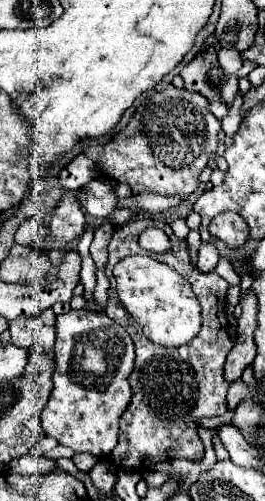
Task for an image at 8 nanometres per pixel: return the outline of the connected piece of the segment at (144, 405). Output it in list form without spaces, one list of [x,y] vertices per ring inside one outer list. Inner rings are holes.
[[[137,212],[133,222],[119,226],[109,242],[109,262],[105,266],[105,274],[111,282],[105,314],[115,324],[125,326],[125,330],[129,332],[129,336],[133,338],[133,344],[135,344],[135,366],[129,376],[133,396],[131,396],[131,402],[129,402],[125,414],[121,416],[119,444],[109,454],[109,460],[117,468],[131,468],[131,470],[133,468],[145,470],[145,466],[149,468],[157,462],[167,462],[167,460],[175,460],[175,458],[187,458],[187,460],[201,458],[203,442],[199,440],[199,434],[197,434],[197,422],[201,418],[221,416],[227,410],[225,396],[227,396],[229,384],[223,378],[223,364],[225,364],[225,356],[233,348],[233,344],[229,340],[229,332],[227,332],[227,318],[225,318],[225,298],[227,298],[229,284],[219,274],[201,274],[195,266],[191,266],[187,244],[173,236],[171,226],[163,224],[163,232],[171,240],[171,250],[167,250],[161,256],[161,262],[171,266],[193,286],[193,292],[203,306],[203,328],[201,328],[199,336],[181,348],[165,348],[165,346],[151,344],[143,336],[139,324],[125,312],[121,302],[117,302],[113,266],[117,264],[117,260],[123,260],[125,256],[145,254],[145,250],[141,250],[137,240],[145,228],[155,226],[155,224],[157,222],[151,214]]]

